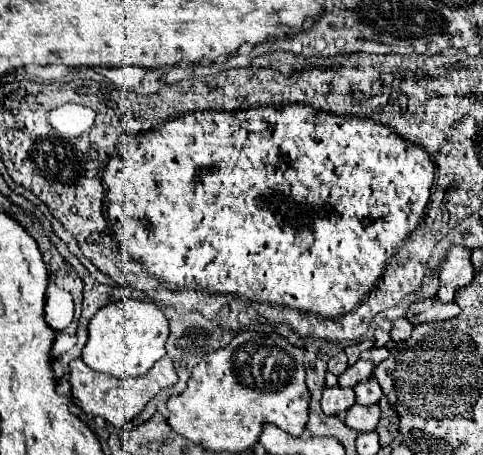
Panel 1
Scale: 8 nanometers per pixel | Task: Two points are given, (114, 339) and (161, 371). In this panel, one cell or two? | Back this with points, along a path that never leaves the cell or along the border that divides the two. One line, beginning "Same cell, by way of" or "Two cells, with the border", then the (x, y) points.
Two cells, with the border (81, 358), (82, 362), (93, 371), (107, 374), (108, 376), (115, 376), (116, 378), (130, 379), (145, 376), (158, 360), (167, 355)

